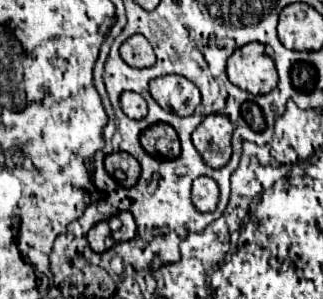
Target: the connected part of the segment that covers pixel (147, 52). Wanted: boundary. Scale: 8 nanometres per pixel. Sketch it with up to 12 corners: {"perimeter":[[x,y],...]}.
{"perimeter":[[143,35],[129,37],[119,47],[131,67],[151,67],[155,53]]}

